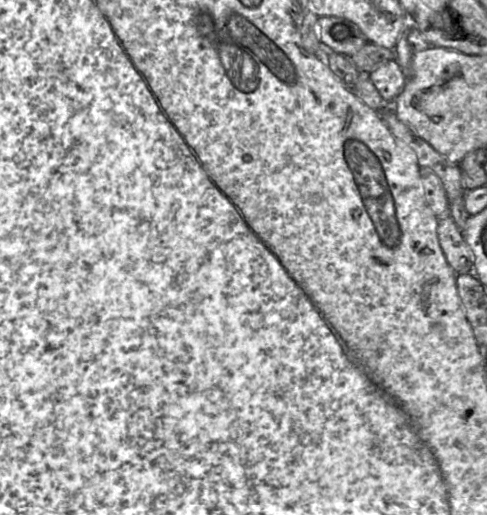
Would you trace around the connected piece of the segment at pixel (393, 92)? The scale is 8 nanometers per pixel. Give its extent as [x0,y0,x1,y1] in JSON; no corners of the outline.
[368,59,407,103]

